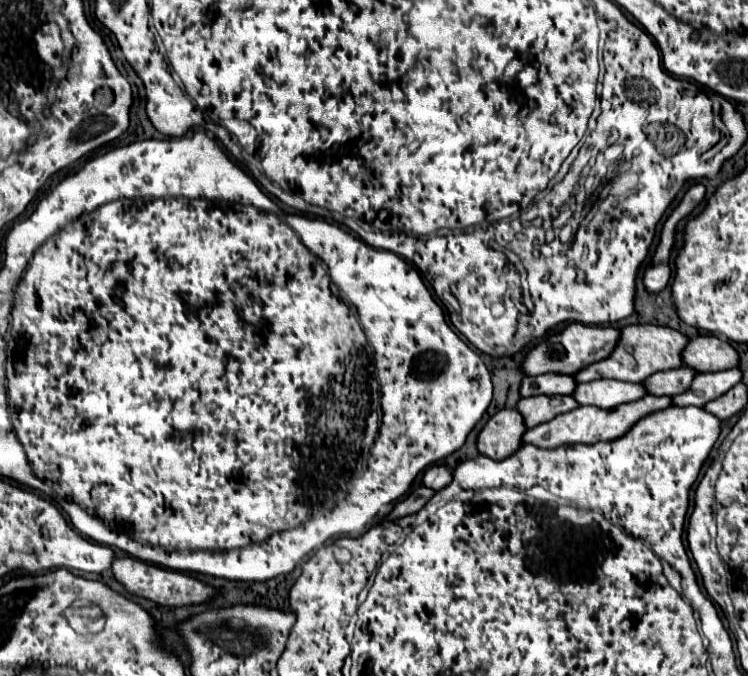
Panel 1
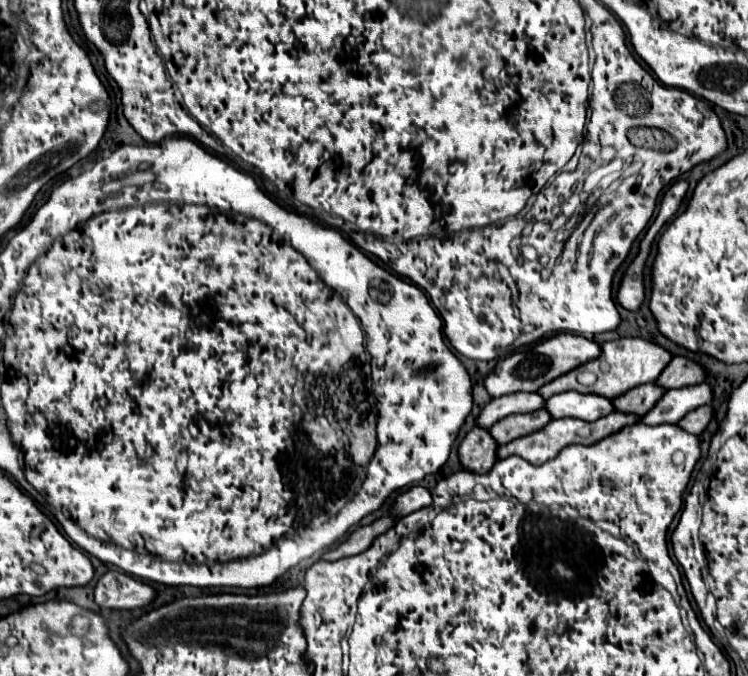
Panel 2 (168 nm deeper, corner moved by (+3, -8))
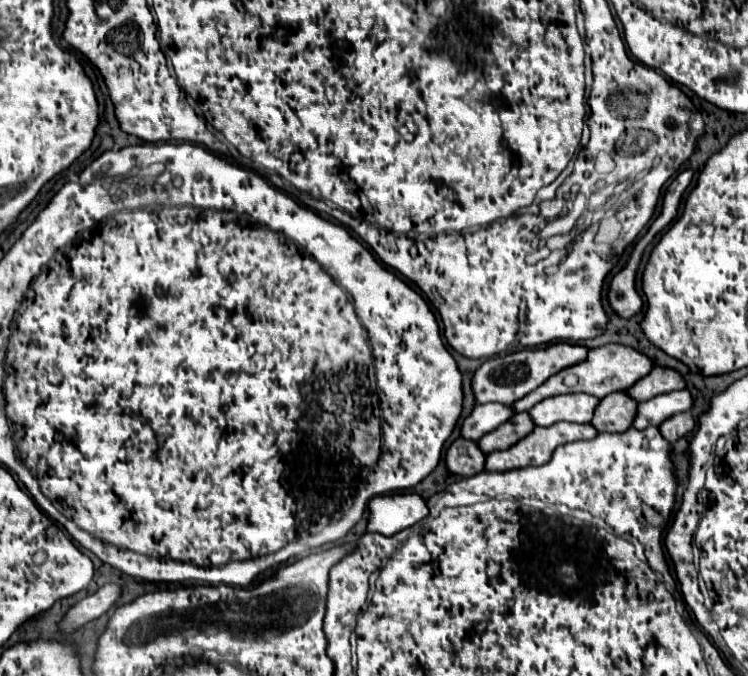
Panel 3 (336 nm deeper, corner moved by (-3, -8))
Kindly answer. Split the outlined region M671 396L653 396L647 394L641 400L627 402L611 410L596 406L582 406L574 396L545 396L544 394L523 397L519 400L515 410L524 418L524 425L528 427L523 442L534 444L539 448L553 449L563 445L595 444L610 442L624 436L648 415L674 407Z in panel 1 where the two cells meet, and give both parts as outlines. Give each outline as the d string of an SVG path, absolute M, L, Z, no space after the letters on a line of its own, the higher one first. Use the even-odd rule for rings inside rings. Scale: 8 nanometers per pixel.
M647 394L641 400L627 402L611 410L597 408L596 406L580 406L565 414L556 415L556 418L539 424L534 428L526 430L523 442L534 444L539 448L553 449L563 445L573 444L595 444L597 442L610 442L624 436L637 424L639 420L648 415L674 407L671 396L653 396Z
M544 394L523 397L519 400L515 410L524 418L524 425L528 429L539 424L545 424L556 418L556 415L565 414L580 407L574 396L545 396Z

